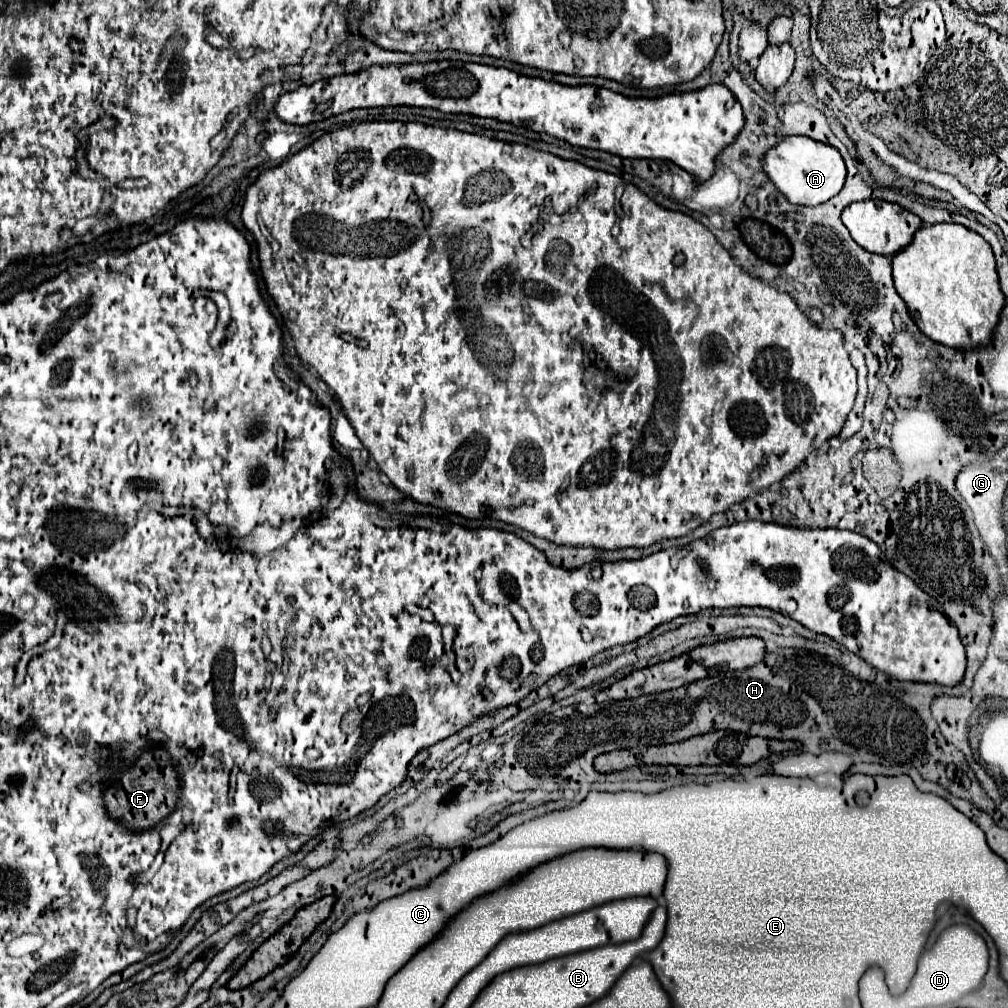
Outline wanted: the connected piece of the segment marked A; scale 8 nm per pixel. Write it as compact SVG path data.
M804 135L784 137L780 143L770 147L762 157L762 169L790 203L812 207L838 195L846 177L846 165L840 153L832 145L814 141Z

